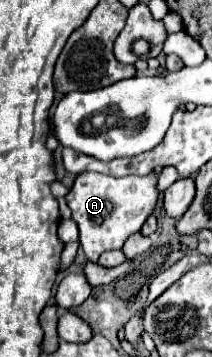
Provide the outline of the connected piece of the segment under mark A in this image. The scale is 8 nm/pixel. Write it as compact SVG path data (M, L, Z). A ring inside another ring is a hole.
M81 173L67 195L67 205L79 225L79 241L89 261L97 261L103 251L121 249L129 235L137 233L157 203L155 175L111 177L103 173Z

